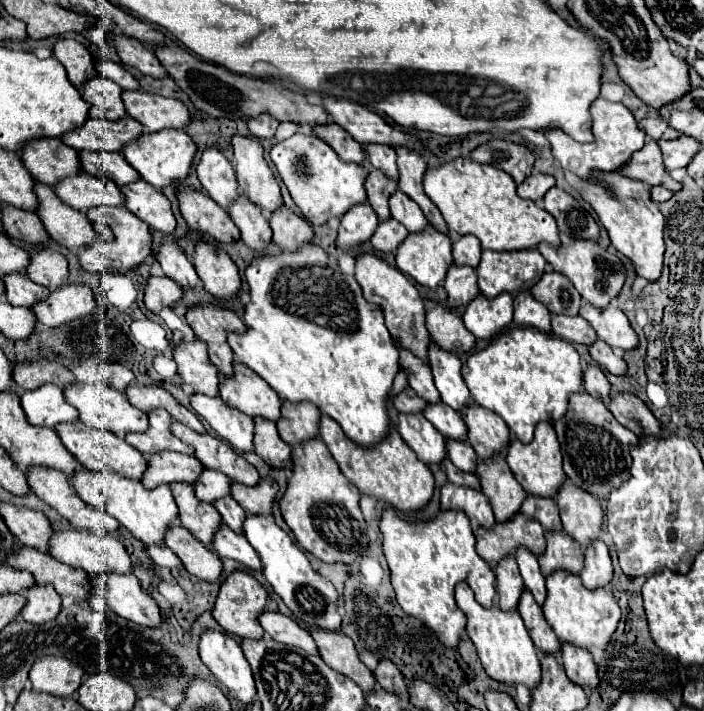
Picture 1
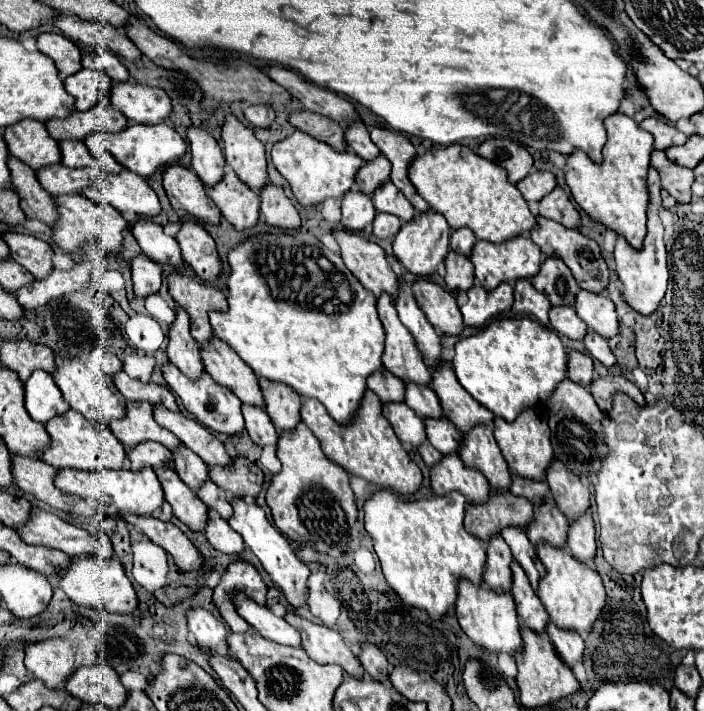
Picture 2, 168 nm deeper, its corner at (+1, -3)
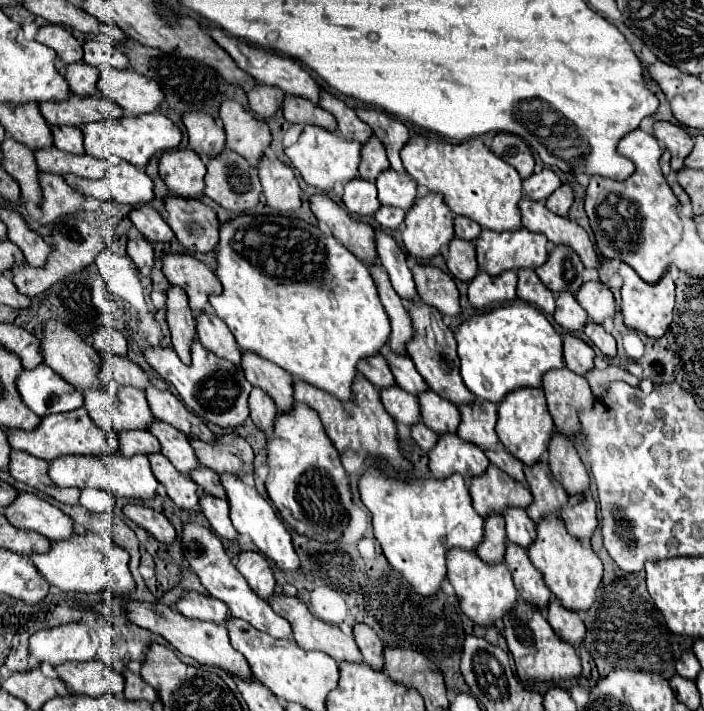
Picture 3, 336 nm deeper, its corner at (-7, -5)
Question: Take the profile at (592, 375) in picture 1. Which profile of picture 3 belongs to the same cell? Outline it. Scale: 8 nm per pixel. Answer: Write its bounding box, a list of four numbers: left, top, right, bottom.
[562,334,594,376]

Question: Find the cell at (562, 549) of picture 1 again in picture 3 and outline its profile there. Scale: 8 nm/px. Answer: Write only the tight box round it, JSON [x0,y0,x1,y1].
[524,456,566,522]

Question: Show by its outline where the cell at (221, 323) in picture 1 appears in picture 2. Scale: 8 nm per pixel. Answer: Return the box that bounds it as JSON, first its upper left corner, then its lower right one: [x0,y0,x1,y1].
[168,274,228,346]

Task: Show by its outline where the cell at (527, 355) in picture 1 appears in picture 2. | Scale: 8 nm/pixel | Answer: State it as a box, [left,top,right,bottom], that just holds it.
[452,318,568,422]

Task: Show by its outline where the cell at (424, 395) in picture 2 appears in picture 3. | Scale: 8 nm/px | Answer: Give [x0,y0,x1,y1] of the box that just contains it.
[380,344,428,394]

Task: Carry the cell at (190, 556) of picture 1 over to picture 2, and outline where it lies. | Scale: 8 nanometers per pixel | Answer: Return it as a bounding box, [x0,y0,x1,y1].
[126,516,204,572]

